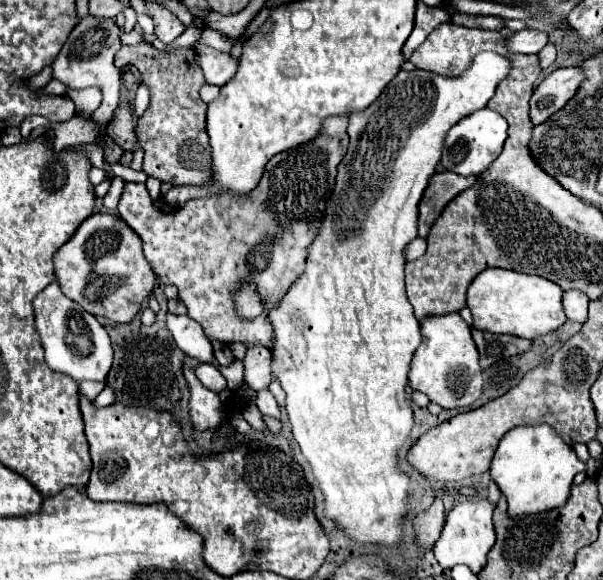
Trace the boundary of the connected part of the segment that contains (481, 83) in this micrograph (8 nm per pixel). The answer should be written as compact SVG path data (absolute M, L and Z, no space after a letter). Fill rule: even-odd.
M491 51L479 53L475 57L475 61L471 63L471 67L461 75L461 77L439 77L437 73L429 73L429 71L399 71L395 75L395 79L391 79L391 83L383 89L383 93L379 95L379 101L371 103L367 109L363 111L355 111L349 117L349 149L339 165L339 173L337 173L337 183L333 189L333 195L327 201L327 209L325 209L325 217L323 223L319 227L317 237L313 239L313 243L307 247L307 263L305 263L305 271L301 273L301 277L289 287L289 291L279 299L277 305L273 305L267 311L267 319L273 325L273 345L271 345L271 375L279 381L281 389L285 391L285 411L287 417L291 421L293 427L293 437L299 443L303 455L307 457L307 461L313 467L313 473L319 481L319 487L325 495L325 511L327 517L331 517L351 539L355 541L363 541L363 543L383 543L393 547L395 543L399 543L401 539L401 521L405 517L405 501L407 501L407 485L409 485L409 477L403 475L397 469L397 449L403 445L405 437L409 435L411 427L413 427L413 411L411 411L411 401L405 395L405 387L407 387L407 371L409 371L409 361L411 355L415 353L415 347L419 347L419 321L413 315L413 307L407 301L405 295L405 281L403 281L403 265L405 261L405 247L417 237L417 205L419 199L427 187L427 179L435 173L435 165L441 159L441 149L443 149L443 139L447 135L447 131L461 121L463 117L483 109L487 105L487 101L493 97L495 87L499 85L501 79L507 77L511 69L511 61L503 55L495 55Z

